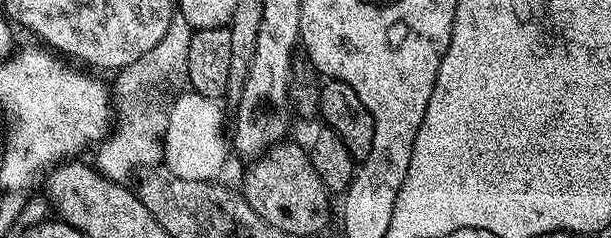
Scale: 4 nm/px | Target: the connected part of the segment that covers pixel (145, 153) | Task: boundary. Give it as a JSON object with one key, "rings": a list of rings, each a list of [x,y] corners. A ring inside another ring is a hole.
{"rings":[[[181,16],[175,17],[168,32],[164,32],[164,40],[160,40],[160,44],[113,75],[112,98],[116,103],[117,122],[101,143],[102,155],[96,161],[97,169],[111,181],[125,183],[133,170],[138,172],[163,161],[167,107],[164,104],[162,106],[162,89],[177,74],[178,77],[185,75],[191,33],[189,24]]]}

